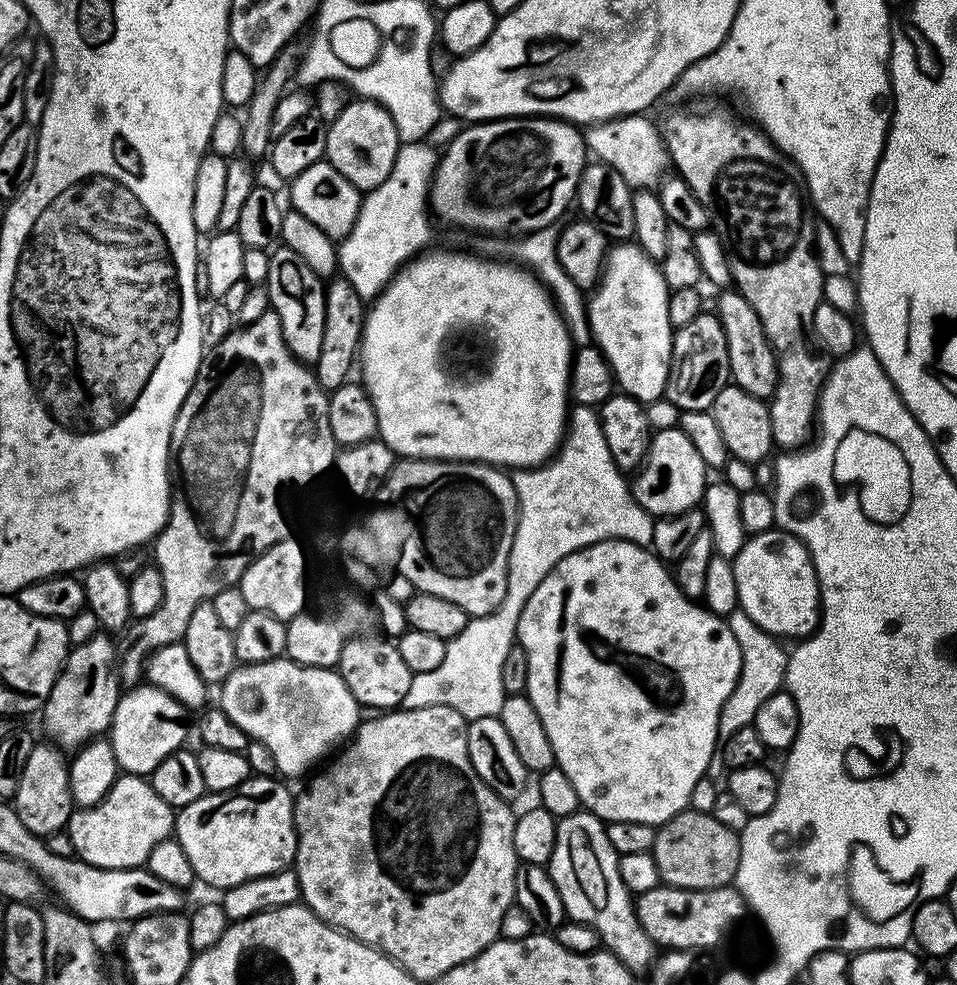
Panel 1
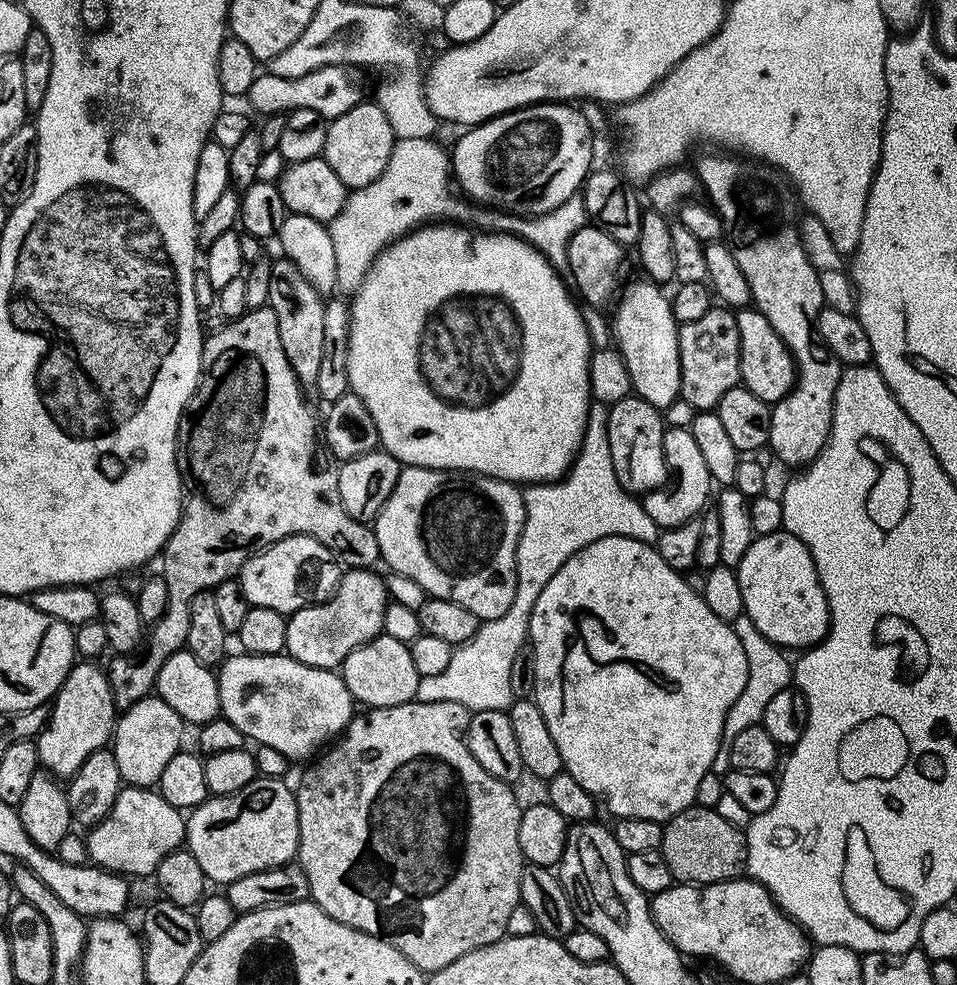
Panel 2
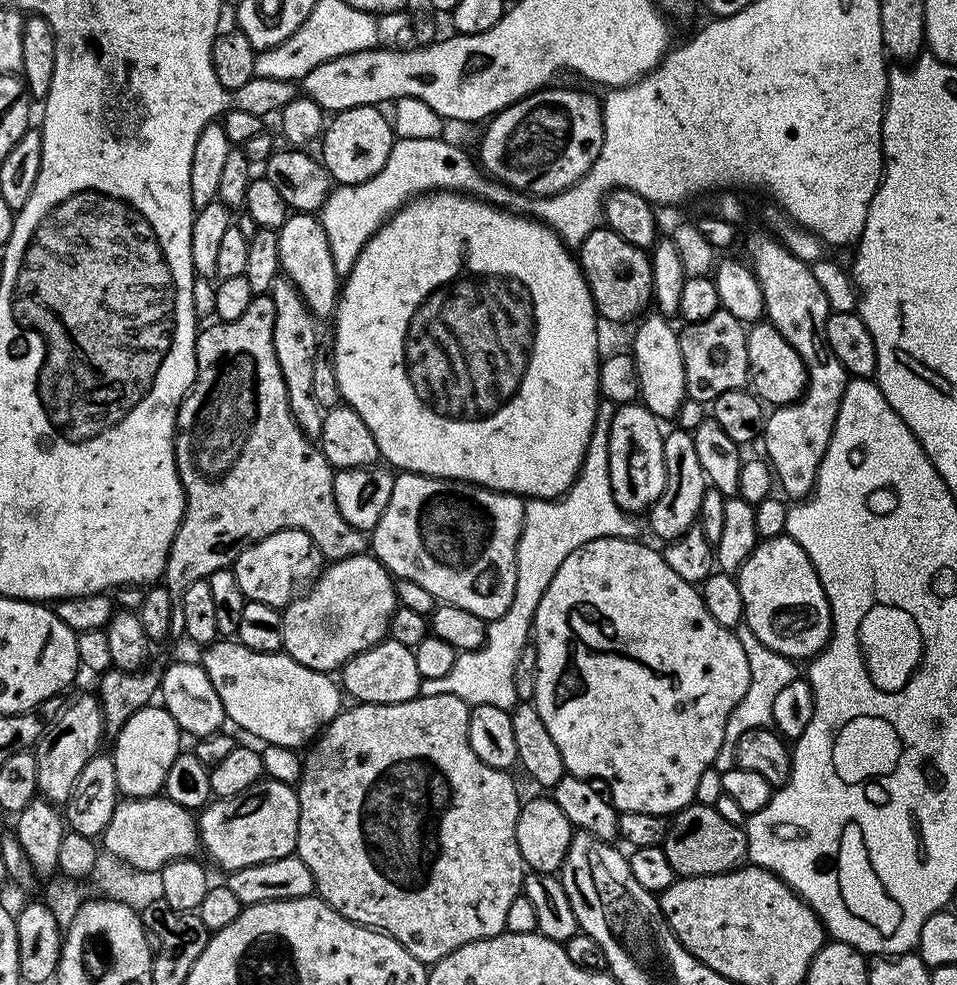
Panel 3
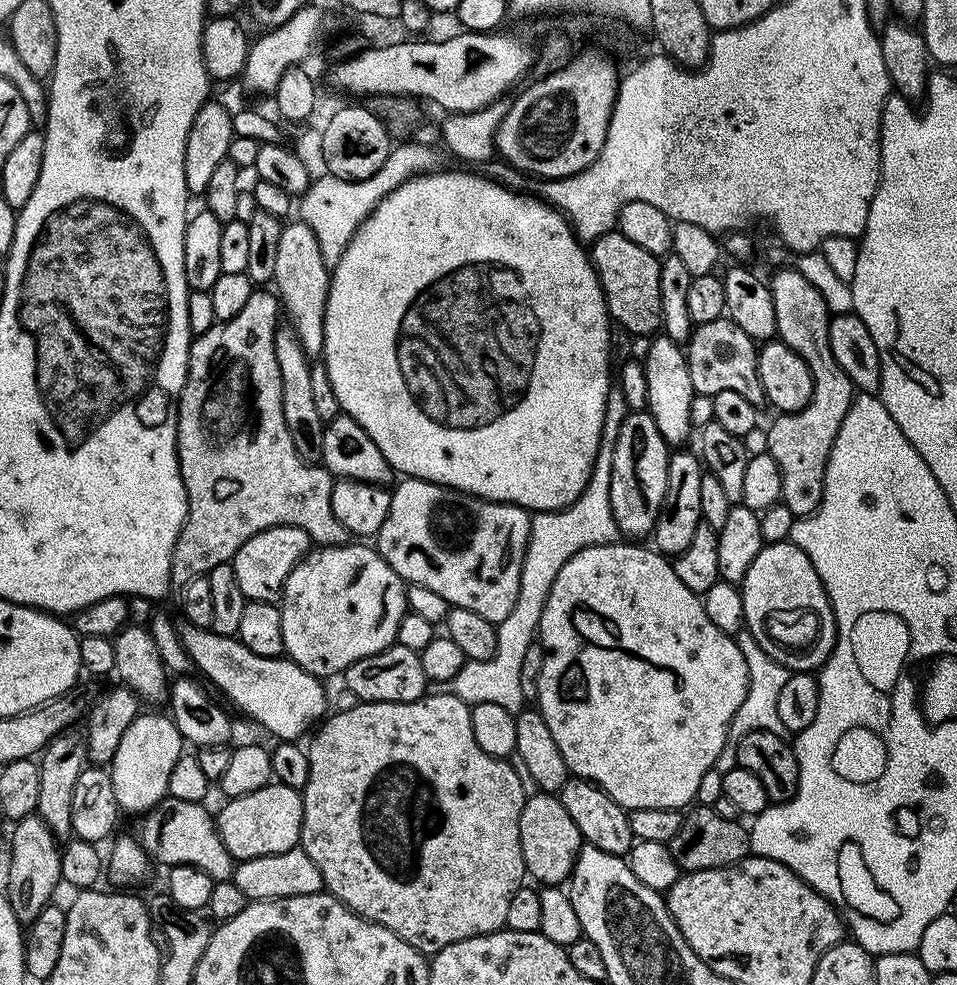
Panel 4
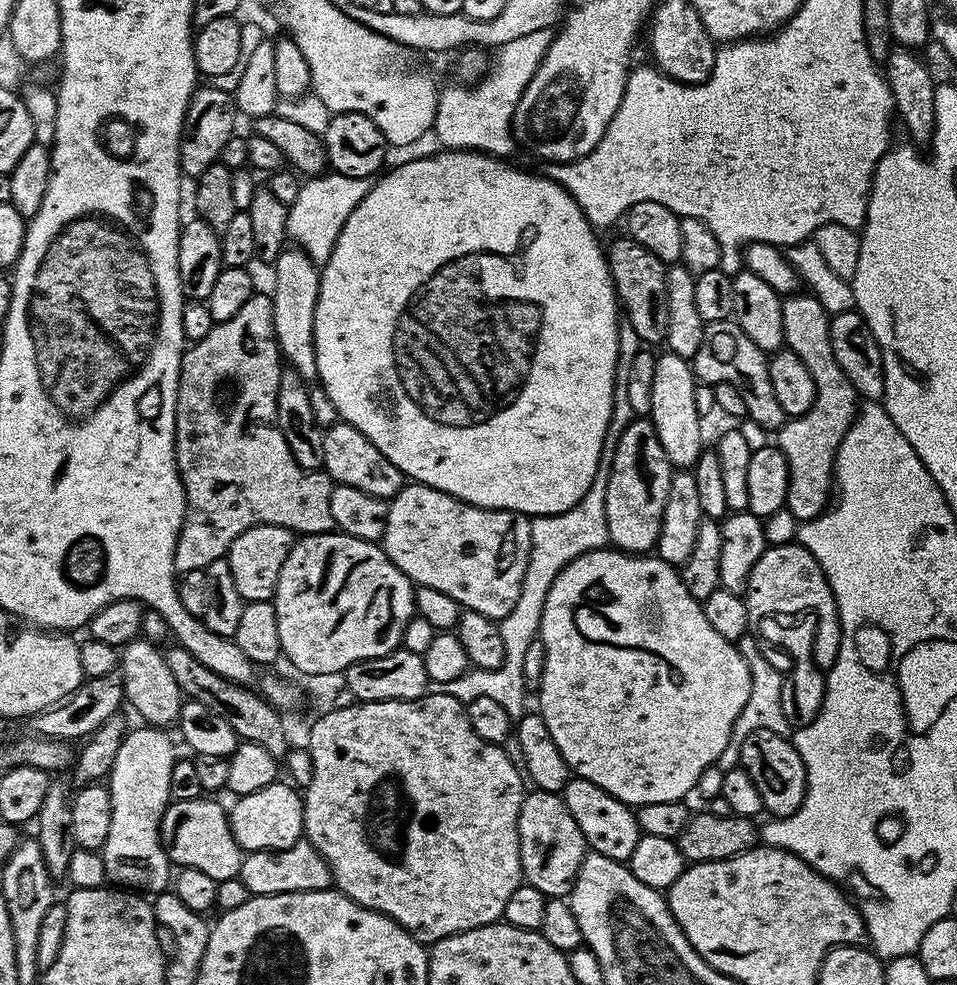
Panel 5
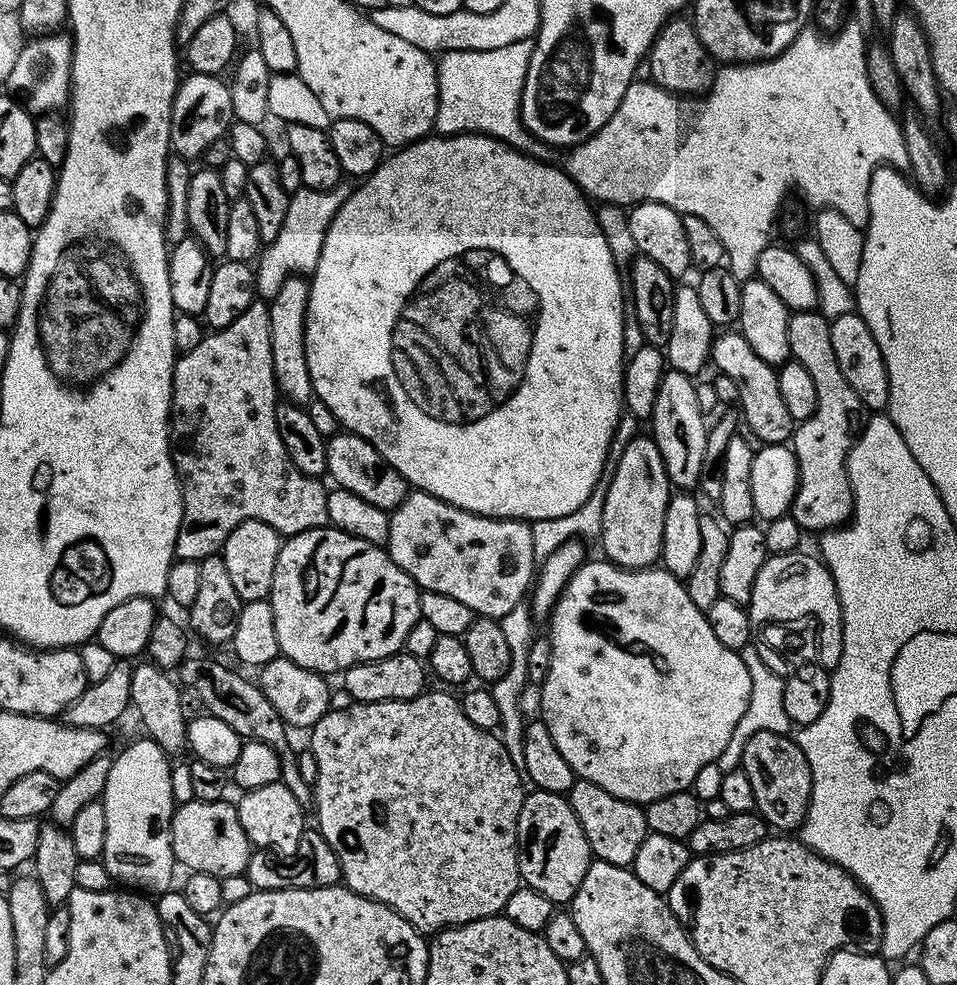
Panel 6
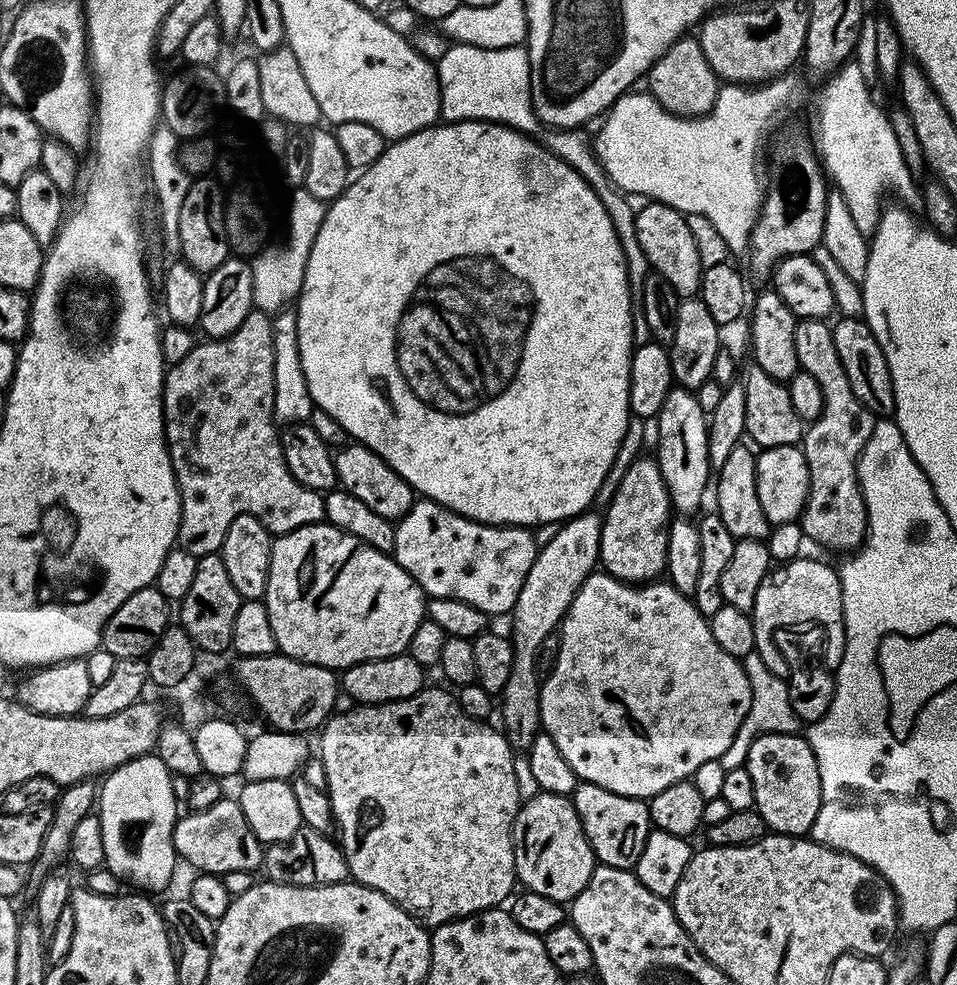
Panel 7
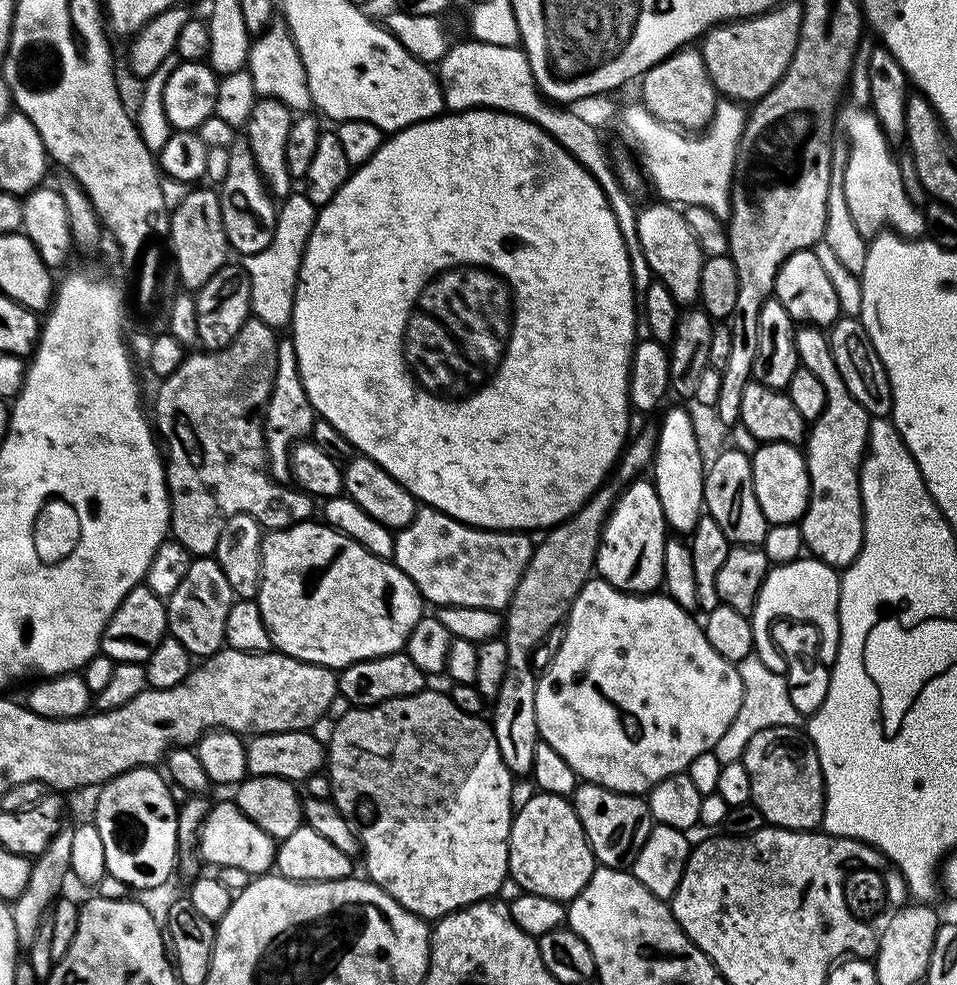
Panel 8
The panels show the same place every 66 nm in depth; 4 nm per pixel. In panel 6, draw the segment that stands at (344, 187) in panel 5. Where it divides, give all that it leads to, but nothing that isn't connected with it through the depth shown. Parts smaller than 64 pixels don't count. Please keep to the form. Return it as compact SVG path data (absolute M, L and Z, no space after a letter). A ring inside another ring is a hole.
M337 186L329 192L319 192L313 188L299 188L291 193L289 208L286 210L285 221L282 222L281 232L259 253L258 263L255 265L255 291L260 292L261 297L271 298L278 294L278 286L286 282L288 276L297 271L296 263L299 260L314 262L320 253L320 242L324 239L324 230L328 227L328 221L336 214L337 208L344 205L345 189Z

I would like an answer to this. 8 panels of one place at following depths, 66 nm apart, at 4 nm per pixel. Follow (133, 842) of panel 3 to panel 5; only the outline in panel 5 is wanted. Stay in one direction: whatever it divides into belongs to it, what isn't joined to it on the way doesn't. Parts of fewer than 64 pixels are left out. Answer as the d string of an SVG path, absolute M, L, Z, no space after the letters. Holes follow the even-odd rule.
M197 798L195 800L178 800L169 803L160 820L160 838L166 845L169 861L180 868L197 868L202 874L220 878L232 878L239 873L242 849L232 836L232 827L228 825L226 808L212 800Z

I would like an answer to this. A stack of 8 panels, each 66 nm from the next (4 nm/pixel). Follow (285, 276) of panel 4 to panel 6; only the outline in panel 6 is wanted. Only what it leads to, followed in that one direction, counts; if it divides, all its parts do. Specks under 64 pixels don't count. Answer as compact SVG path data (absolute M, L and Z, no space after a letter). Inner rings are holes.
M293 274L278 286L278 294L270 298L268 313L270 314L270 354L274 358L274 374L279 395L285 401L307 406L314 399L312 379L306 362L306 346L304 345L304 319L308 313L309 281Z

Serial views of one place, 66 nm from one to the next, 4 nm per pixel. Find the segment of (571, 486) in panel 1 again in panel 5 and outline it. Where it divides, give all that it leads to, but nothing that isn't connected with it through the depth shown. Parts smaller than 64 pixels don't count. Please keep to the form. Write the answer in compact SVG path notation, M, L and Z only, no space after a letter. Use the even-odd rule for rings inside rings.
M623 318L617 319L618 330L618 358L616 359L616 377L614 378L614 394L612 395L612 417L608 423L608 433L604 437L604 449L598 462L598 470L590 490L574 507L562 514L553 516L538 516L532 520L530 530L530 554L526 562L526 574L522 578L522 590L518 594L518 602L514 602L514 610L506 614L499 621L503 645L505 646L505 660L497 669L480 669L473 667L453 681L446 682L442 691L448 696L458 698L460 703L467 706L474 698L491 698L499 702L502 710L510 714L513 722L525 715L524 708L524 663L528 660L528 651L532 643L537 643L542 622L542 610L546 606L546 594L550 594L550 586L554 578L574 558L583 552L605 547L609 543L608 527L606 526L606 486L608 475L612 469L612 459L618 438L626 426L634 418L630 398L626 394L626 378L630 378L630 362L642 350L642 342L634 326Z

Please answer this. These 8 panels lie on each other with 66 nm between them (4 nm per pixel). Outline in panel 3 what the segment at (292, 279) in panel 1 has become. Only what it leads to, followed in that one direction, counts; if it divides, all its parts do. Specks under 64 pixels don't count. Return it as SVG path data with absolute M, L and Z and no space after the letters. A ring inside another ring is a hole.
M277 278L272 284L270 295L274 302L274 354L278 358L278 366L286 382L290 414L294 414L294 422L298 422L305 436L316 442L322 434L325 414L313 393L314 360L318 347L318 341L316 341L318 320L306 306L302 294L288 279Z

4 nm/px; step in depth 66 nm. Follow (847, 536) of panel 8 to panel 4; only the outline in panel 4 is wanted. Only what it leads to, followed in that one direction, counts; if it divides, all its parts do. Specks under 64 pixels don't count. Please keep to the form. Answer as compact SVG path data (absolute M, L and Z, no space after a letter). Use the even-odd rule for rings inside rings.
M784 266L773 271L770 287L774 298L774 316L776 318L776 336L790 350L797 352L810 366L814 378L814 394L810 402L797 412L785 412L777 415L776 421L768 428L766 450L778 462L782 474L782 503L792 511L793 517L808 516L822 502L826 466L834 438L846 410L850 410L854 389L846 370L838 366L834 350L830 350L828 321L830 313L821 294L792 266Z

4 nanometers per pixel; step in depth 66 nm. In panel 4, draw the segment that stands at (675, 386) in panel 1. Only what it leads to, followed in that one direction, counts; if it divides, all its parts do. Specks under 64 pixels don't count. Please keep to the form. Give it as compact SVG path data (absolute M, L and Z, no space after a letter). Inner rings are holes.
M721 318L714 322L695 325L692 329L692 336L688 339L686 345L686 355L690 380L693 382L693 390L697 396L717 396L722 390L735 390L736 393L742 394L742 398L747 398L751 404L760 406L765 403L762 382L758 378L758 351L757 341L742 330L733 320Z

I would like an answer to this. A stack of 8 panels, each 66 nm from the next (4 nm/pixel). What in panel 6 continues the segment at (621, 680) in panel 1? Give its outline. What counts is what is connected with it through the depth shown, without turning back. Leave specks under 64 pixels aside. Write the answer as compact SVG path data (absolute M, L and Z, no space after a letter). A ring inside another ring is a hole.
M607 558L599 559L589 559L575 572L552 609L552 657L548 660L548 673L540 688L539 715L546 730L550 730L550 738L554 738L554 746L558 746L562 758L566 758L579 779L594 782L594 786L602 786L602 790L632 804L646 806L666 794L691 789L696 775L707 764L715 765L719 761L722 750L726 750L726 742L730 742L730 734L734 734L734 726L738 726L738 718L746 714L746 706L750 702L750 674L746 674L739 651L718 642L714 630L710 630L706 613L690 602L681 577L671 576L663 566L620 568Z

